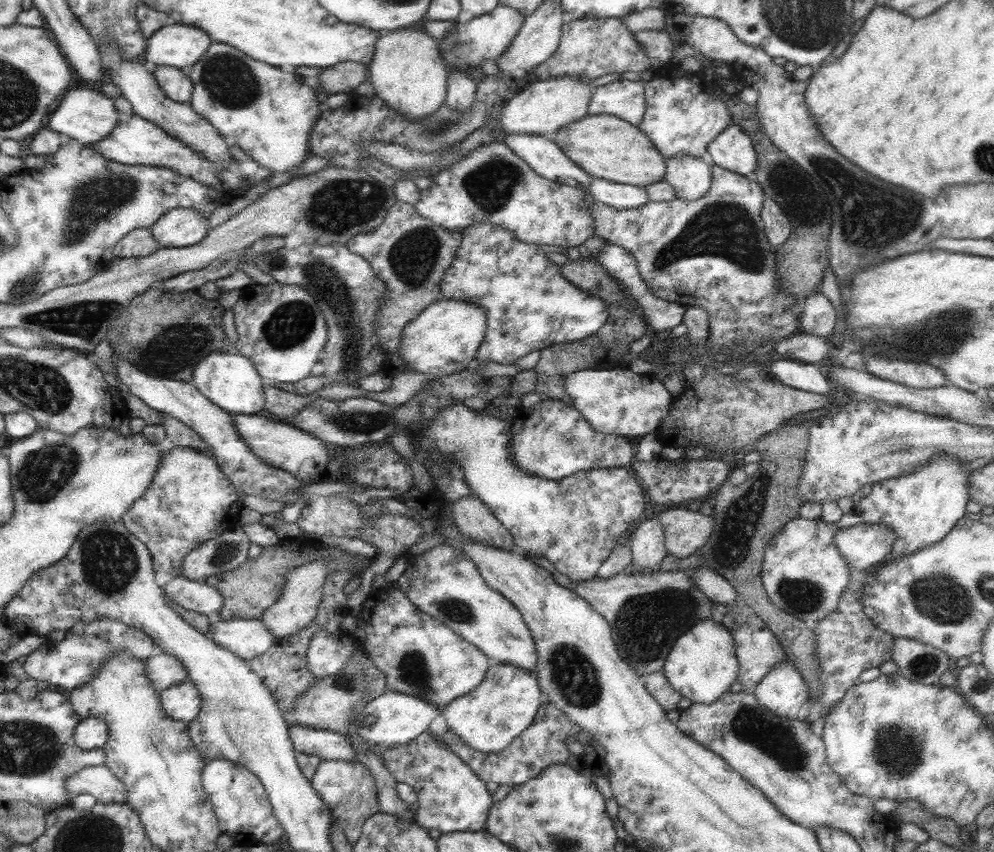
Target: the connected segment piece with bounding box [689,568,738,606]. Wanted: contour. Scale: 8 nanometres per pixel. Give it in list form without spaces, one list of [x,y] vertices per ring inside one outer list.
[[[692,568],[689,572],[692,583],[712,602],[726,606],[736,604],[736,589],[718,572],[708,568]]]

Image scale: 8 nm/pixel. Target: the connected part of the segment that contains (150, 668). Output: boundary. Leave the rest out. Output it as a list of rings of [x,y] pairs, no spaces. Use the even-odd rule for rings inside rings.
[[[162,653],[146,659],[144,663],[148,679],[159,693],[188,680],[186,667],[174,656]]]

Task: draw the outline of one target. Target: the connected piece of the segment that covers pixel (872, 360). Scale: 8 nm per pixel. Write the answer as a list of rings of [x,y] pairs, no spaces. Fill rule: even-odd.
[[[868,356],[865,369],[882,380],[894,381],[910,388],[938,388],[947,384],[942,369],[922,361],[888,360],[888,357]]]

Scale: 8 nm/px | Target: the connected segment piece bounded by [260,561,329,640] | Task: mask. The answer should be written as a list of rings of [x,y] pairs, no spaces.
[[[324,561],[306,563],[288,571],[280,597],[276,599],[276,603],[264,611],[260,618],[268,631],[272,633],[274,640],[295,635],[302,628],[310,626],[317,614],[316,608],[322,600],[322,590],[328,575],[328,565]]]

